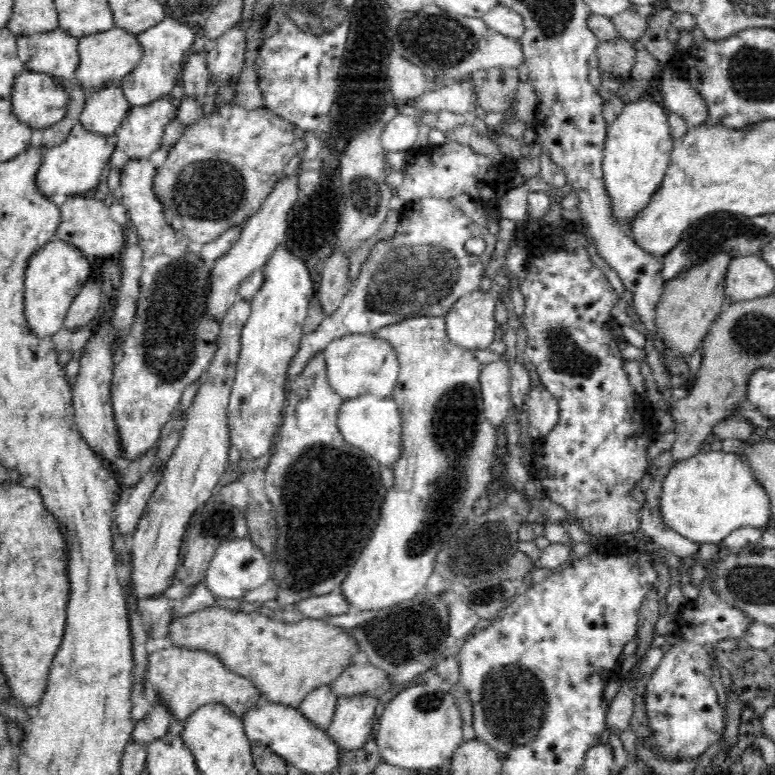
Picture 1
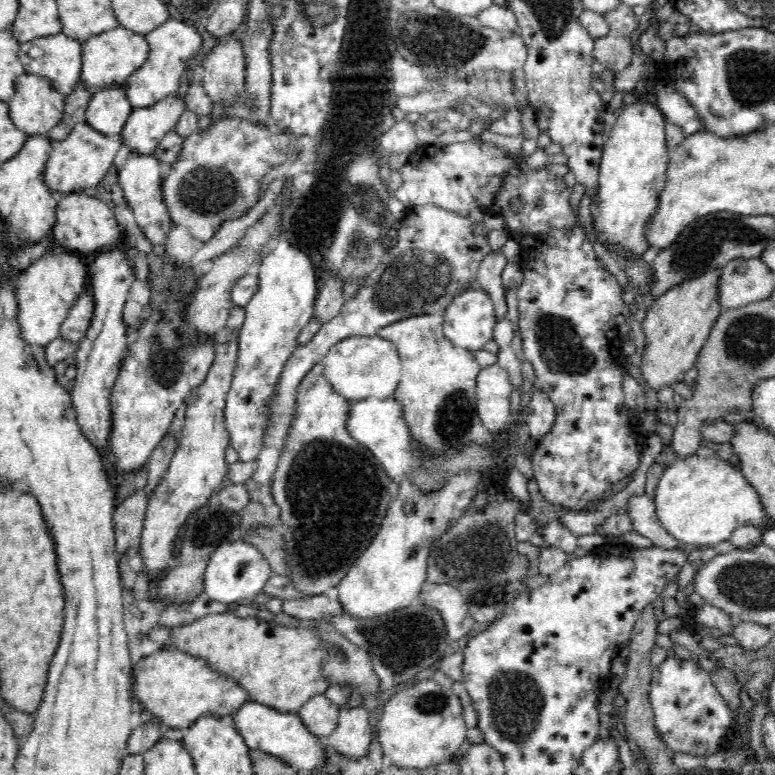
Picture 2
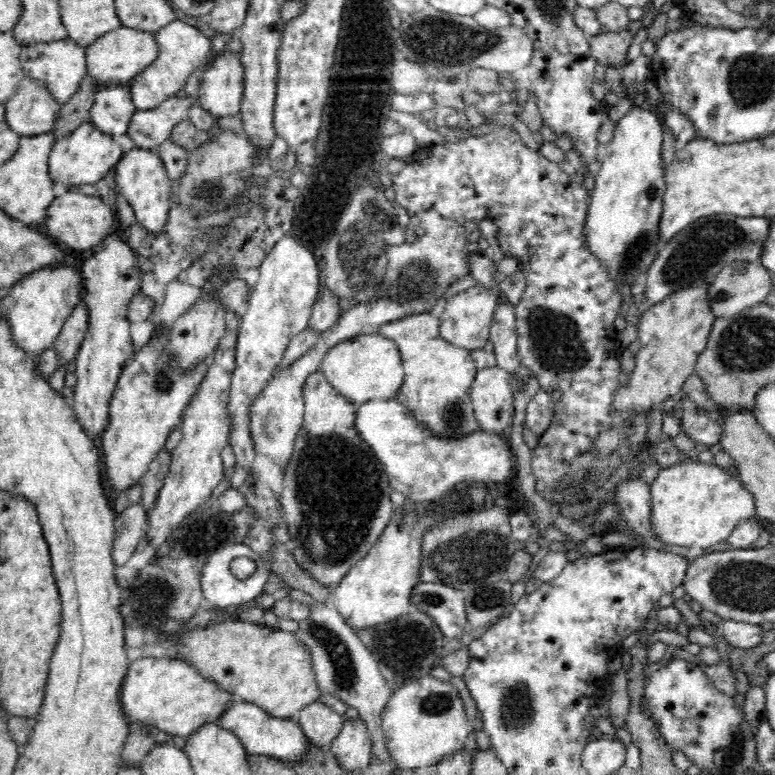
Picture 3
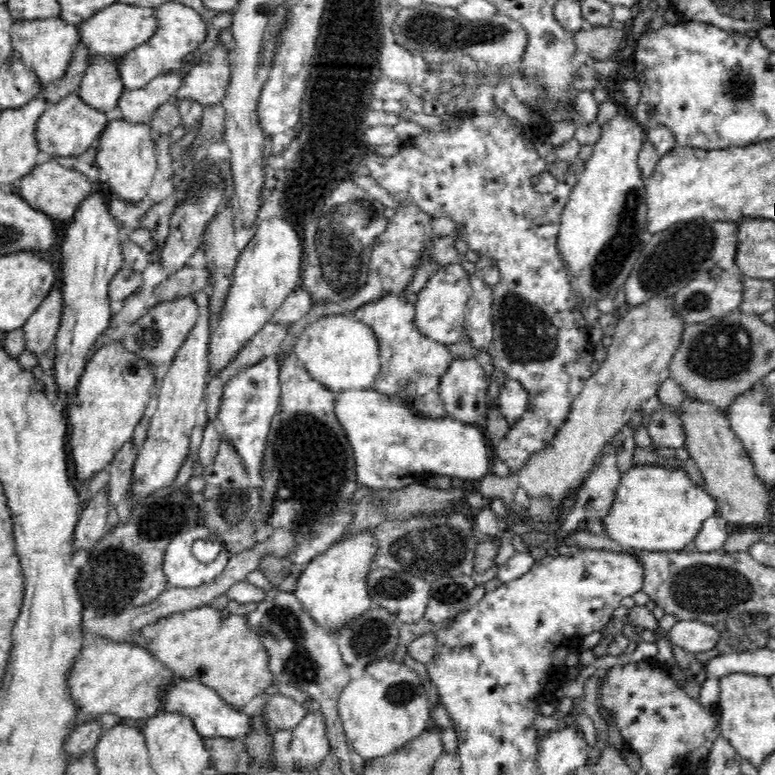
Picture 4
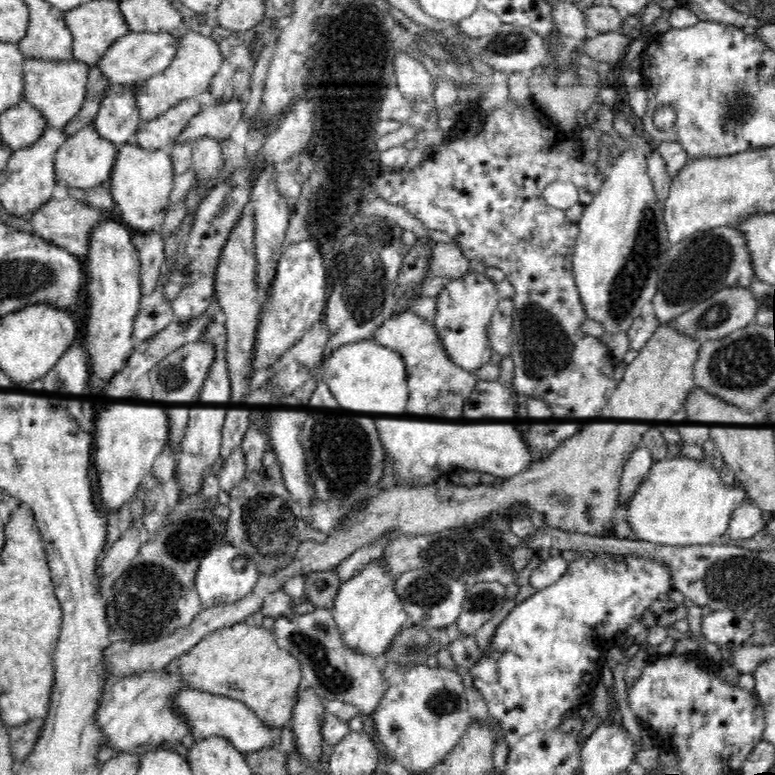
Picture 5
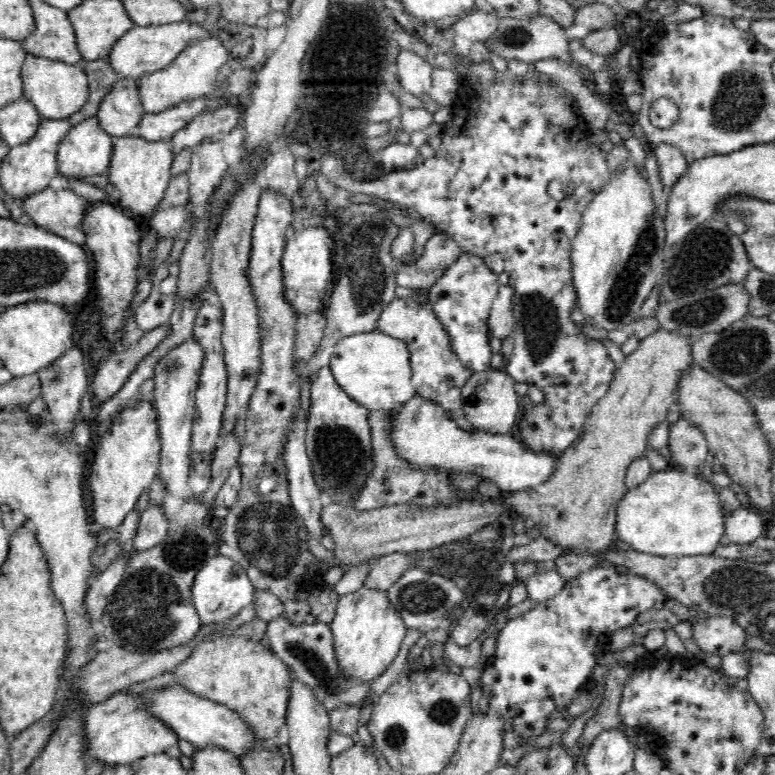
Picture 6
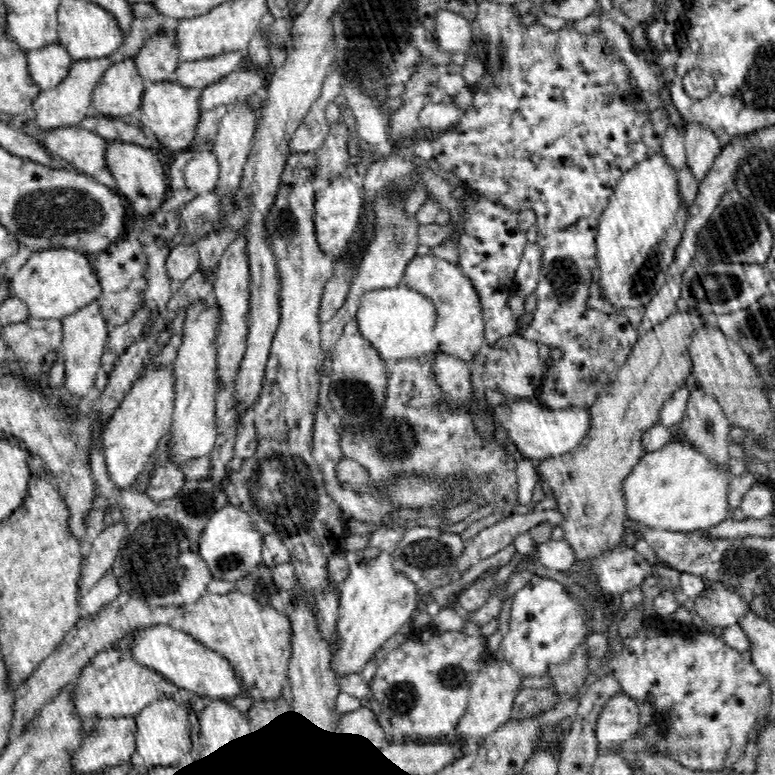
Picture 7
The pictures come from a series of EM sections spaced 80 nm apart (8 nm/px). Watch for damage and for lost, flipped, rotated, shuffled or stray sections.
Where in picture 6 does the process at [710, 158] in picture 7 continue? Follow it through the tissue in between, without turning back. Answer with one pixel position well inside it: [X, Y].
[671, 163]

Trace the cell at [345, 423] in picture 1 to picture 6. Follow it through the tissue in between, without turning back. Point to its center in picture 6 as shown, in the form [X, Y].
[422, 433]

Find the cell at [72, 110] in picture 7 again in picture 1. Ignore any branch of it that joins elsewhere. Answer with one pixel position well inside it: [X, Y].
[74, 749]

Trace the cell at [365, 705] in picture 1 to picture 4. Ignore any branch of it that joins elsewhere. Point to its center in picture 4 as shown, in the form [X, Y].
[310, 742]

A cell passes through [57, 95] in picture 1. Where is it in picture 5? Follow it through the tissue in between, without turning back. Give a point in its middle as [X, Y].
[21, 125]

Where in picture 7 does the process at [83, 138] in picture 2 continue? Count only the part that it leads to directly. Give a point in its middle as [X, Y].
[120, 91]

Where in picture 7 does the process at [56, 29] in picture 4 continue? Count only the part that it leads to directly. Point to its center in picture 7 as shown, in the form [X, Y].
[90, 32]

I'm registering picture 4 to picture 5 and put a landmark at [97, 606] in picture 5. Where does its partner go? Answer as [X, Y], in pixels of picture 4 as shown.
[61, 583]

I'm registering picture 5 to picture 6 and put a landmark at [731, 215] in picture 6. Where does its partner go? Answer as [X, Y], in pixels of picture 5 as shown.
[731, 224]

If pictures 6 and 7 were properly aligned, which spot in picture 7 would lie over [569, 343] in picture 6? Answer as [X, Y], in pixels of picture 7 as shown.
[593, 308]

